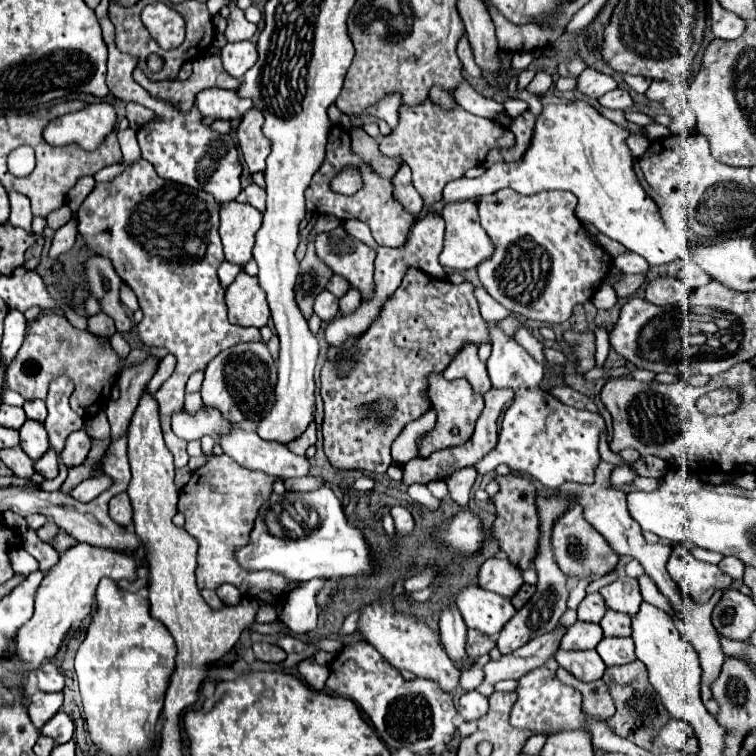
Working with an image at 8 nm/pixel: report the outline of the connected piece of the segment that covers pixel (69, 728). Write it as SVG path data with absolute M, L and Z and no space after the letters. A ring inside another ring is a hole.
M59 710L43 728L41 728L41 734L43 736L49 736L55 740L55 744L63 744L63 742L69 742L73 738L73 720L63 712Z

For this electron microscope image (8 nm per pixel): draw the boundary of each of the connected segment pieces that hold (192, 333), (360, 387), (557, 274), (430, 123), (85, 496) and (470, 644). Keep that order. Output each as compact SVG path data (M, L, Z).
M139 160L123 174L119 174L111 182L95 184L91 194L79 208L81 226L79 232L85 240L87 250L97 254L105 254L111 258L113 268L129 284L135 292L139 306L143 310L143 320L139 322L139 338L147 348L167 348L177 358L177 368L173 376L163 382L163 386L155 392L155 400L159 402L161 414L161 428L165 436L165 444L175 456L175 468L187 466L187 452L185 440L179 440L171 432L171 416L183 408L185 384L193 372L205 370L207 364L223 350L241 344L241 342L261 342L259 328L243 328L235 326L227 320L227 306L225 306L225 290L217 276L219 266L225 262L223 246L217 234L219 228L219 204L203 190L193 190L183 184L175 184L171 180L163 180L157 176L155 168L147 160Z
M409 266L401 286L387 298L379 318L359 340L359 364L347 378L339 378L329 362L321 370L321 396L325 402L321 432L329 462L343 470L385 472L395 438L409 422L429 410L429 376L441 374L463 346L483 342L491 342L491 336L489 322L479 312L475 286L471 282L455 286Z
M503 188L495 194L481 196L477 204L481 226L487 230L495 244L495 254L477 266L479 280L483 282L485 290L507 310L531 320L557 324L565 322L571 316L575 304L583 304L595 294L611 266L611 258L599 246L595 248L587 230L577 220L577 200L571 192L551 190L533 196L523 196L511 188Z
M425 100L415 108L403 106L399 110L399 126L387 136L379 140L379 150L387 158L401 158L409 164L413 172L413 186L421 194L425 206L433 206L439 202L439 186L445 186L457 176L463 176L469 168L475 168L485 160L487 152L493 148L513 148L515 136L499 126L497 122L481 116L473 116L463 108L455 108L451 112L441 110Z
M99 476L99 478L89 478L89 480L83 480L73 492L71 496L75 496L75 500L79 502L91 502L95 500L101 492L105 492L107 488L111 488L111 476Z
M469 630L467 634L467 652L469 656L473 656L475 660L479 660L481 656L489 654L489 650L495 648L495 640L481 634L481 632L475 632L475 630Z

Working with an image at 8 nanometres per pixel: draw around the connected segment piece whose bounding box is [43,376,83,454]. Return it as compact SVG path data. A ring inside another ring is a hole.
M65 376L57 378L49 386L49 396L47 396L47 418L45 418L45 430L49 434L51 448L59 454L65 448L65 442L71 432L83 428L83 418L77 416L71 406L69 406L69 394L73 392L73 382Z

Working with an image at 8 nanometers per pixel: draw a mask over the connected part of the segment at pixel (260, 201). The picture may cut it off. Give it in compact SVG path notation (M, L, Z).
M251 182L247 188L241 190L241 194L237 196L239 202L247 202L251 206L255 206L257 210L265 210L265 190L261 186L257 186L255 182Z

